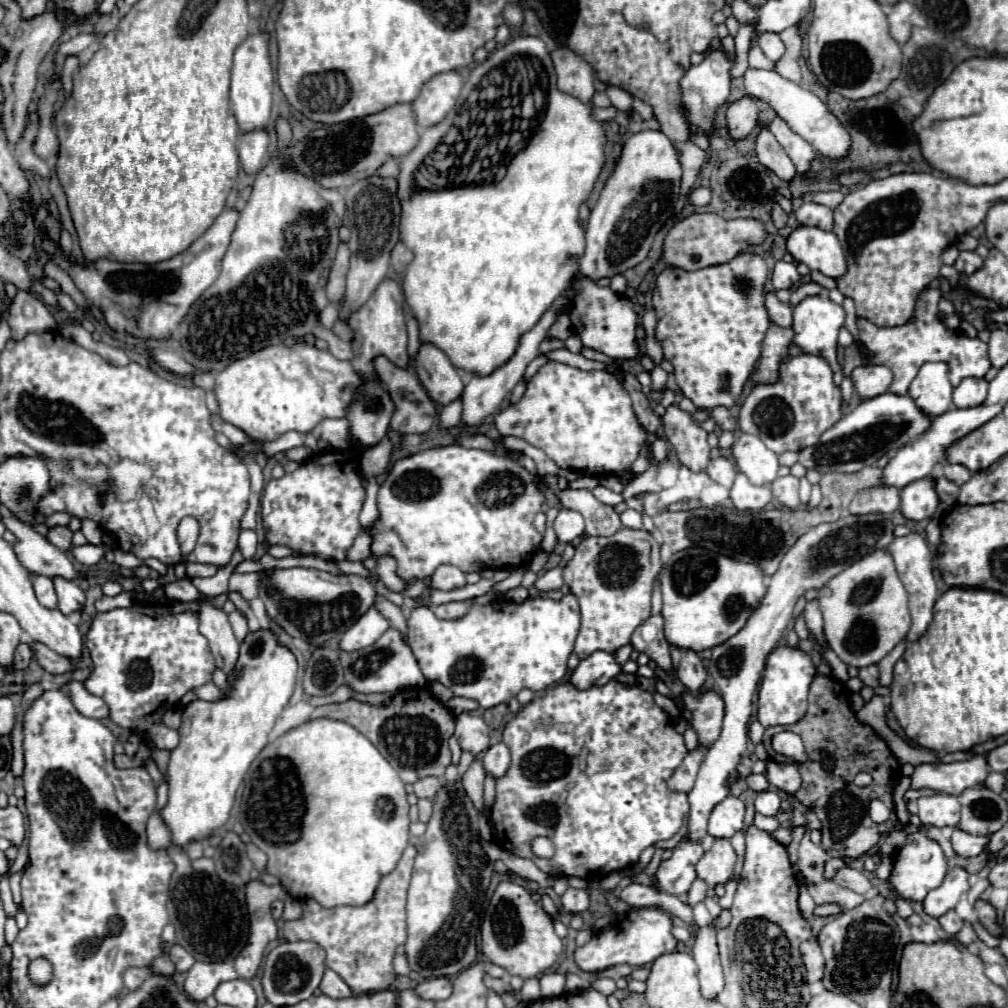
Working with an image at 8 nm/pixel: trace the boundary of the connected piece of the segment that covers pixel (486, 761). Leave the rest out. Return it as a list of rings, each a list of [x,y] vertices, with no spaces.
[[[495,743],[491,745],[485,753],[483,753],[483,765],[487,773],[493,773],[495,777],[501,777],[503,773],[507,773],[509,765],[511,765],[511,755],[505,743]]]

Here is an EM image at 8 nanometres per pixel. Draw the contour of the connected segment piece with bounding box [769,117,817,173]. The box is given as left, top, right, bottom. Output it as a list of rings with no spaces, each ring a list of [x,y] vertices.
[[[775,117],[769,123],[769,131],[775,135],[779,145],[791,157],[793,165],[797,167],[797,173],[807,173],[807,169],[811,167],[811,161],[817,157],[817,153],[811,147],[811,143],[805,141],[803,137],[799,137],[797,133],[793,133],[789,129],[789,125],[783,119],[779,119],[779,117]]]

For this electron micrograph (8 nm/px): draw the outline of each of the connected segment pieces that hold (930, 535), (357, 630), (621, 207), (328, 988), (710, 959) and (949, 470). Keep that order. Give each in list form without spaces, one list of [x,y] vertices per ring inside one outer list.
[[[931,519],[931,521],[927,523],[927,527],[925,527],[925,533],[927,533],[927,541],[929,541],[931,545],[939,545],[941,531],[939,531],[939,523],[937,523],[937,519]]]
[[[371,607],[341,639],[341,649],[343,651],[355,651],[373,645],[387,629],[391,623],[375,609]]]
[[[641,131],[631,135],[623,145],[621,159],[615,171],[607,179],[595,207],[591,209],[589,223],[585,229],[585,251],[577,259],[577,267],[579,267],[577,277],[587,277],[591,281],[597,281],[603,277],[611,279],[639,265],[647,257],[655,235],[669,221],[673,213],[673,207],[679,197],[679,179],[681,179],[681,165],[677,161],[677,149],[661,131]]]
[[[325,969],[325,975],[323,975],[323,981],[319,985],[319,989],[329,995],[331,999],[345,999],[345,997],[351,997],[353,991],[351,987],[331,969]]]
[[[697,903],[693,907],[693,915],[695,915],[695,923],[699,925],[699,933],[695,935],[695,945],[693,945],[693,959],[699,967],[701,995],[705,999],[715,999],[723,991],[723,969],[715,945],[717,931],[711,925],[713,917],[709,915],[703,903]]]
[[[945,463],[943,465],[943,473],[945,473],[945,477],[949,481],[953,481],[957,485],[963,485],[971,477],[971,473],[967,469],[963,469],[963,465],[949,465],[949,463]]]

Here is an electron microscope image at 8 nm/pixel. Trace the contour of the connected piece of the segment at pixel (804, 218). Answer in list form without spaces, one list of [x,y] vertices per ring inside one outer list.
[[[803,201],[803,205],[795,211],[799,225],[811,225],[819,227],[825,231],[833,229],[833,211],[827,209],[825,205],[813,203],[813,201]]]

